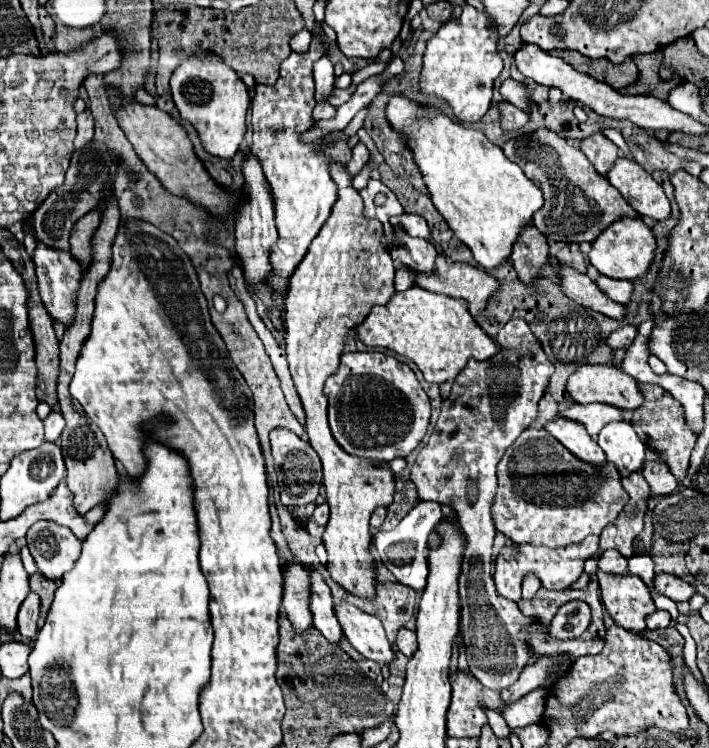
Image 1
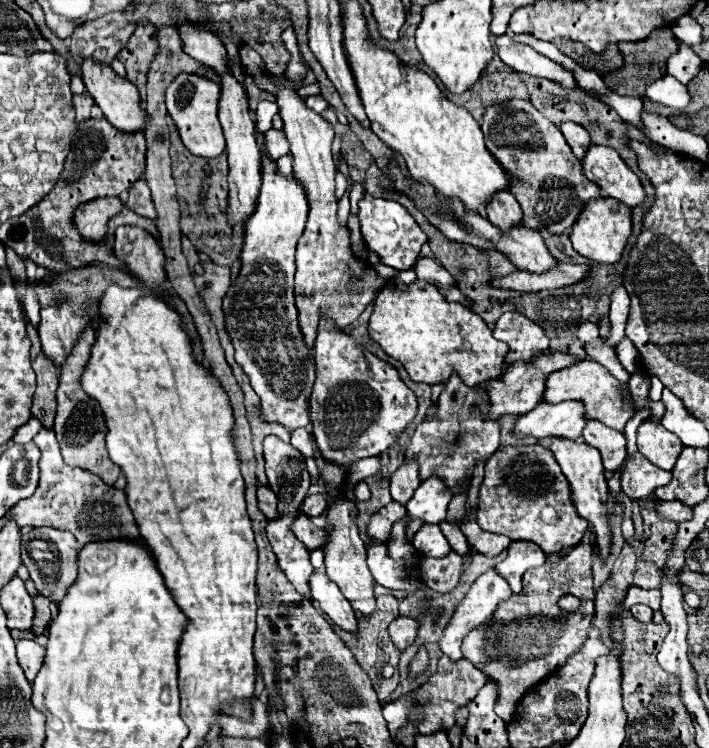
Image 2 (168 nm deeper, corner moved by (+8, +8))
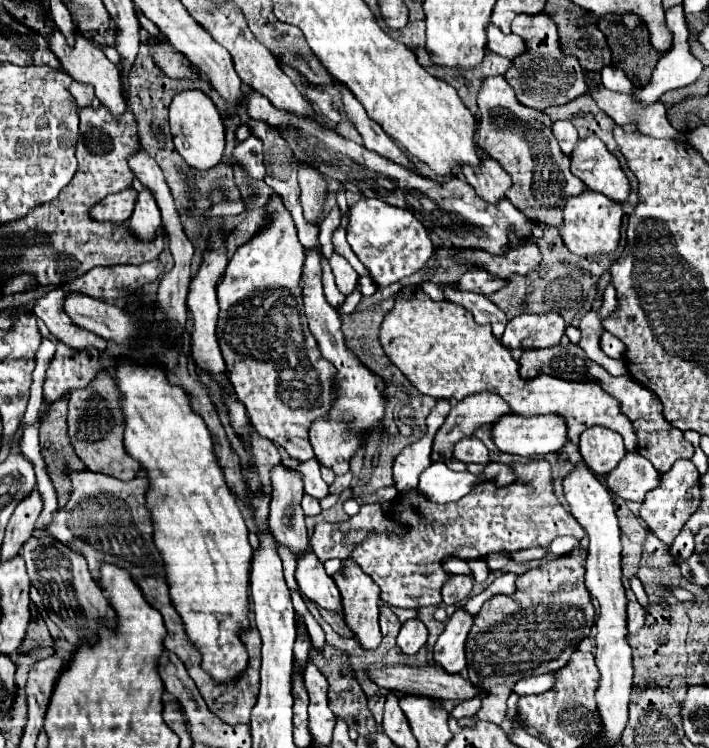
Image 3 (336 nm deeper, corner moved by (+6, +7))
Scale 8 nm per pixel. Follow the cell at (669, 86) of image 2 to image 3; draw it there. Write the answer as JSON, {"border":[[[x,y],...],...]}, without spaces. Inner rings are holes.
{"border":[[[603,67],[601,71],[601,77],[603,77],[603,85],[607,89],[613,89],[613,91],[621,91],[621,93],[631,93],[633,91],[633,83],[625,77],[625,73],[617,67]]]}

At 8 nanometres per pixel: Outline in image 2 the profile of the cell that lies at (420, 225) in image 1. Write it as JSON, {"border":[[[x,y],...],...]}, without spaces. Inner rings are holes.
{"border":[[[367,194],[359,204],[359,222],[363,240],[369,244],[369,248],[379,254],[383,264],[399,270],[411,268],[421,252],[421,246],[427,242],[427,236],[415,222],[415,218],[405,210],[405,206],[401,206],[395,200],[373,198]]]}

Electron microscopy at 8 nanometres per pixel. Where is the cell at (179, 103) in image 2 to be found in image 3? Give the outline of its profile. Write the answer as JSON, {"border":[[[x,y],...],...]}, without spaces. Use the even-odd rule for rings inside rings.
{"border":[[[191,89],[175,95],[169,105],[169,125],[171,125],[175,149],[179,151],[179,155],[185,159],[189,167],[207,171],[217,163],[221,163],[223,149],[225,149],[225,127],[217,107],[205,93]]]}

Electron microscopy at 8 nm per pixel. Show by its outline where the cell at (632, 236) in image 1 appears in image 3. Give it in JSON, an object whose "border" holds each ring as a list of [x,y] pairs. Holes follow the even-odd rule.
{"border":[[[583,191],[577,197],[569,197],[563,207],[563,227],[559,231],[563,243],[567,249],[575,255],[595,255],[595,253],[613,253],[619,245],[621,237],[621,219],[623,209],[619,203],[611,201],[609,197],[603,197],[603,193],[595,191]]]}

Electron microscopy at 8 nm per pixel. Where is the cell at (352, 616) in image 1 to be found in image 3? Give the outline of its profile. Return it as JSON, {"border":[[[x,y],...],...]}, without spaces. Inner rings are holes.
{"border":[[[311,549],[297,557],[295,579],[299,583],[301,593],[307,599],[311,599],[313,603],[317,603],[323,609],[331,609],[331,611],[341,613],[341,597],[339,597],[337,585],[325,573],[323,563],[315,557],[315,553]]]}

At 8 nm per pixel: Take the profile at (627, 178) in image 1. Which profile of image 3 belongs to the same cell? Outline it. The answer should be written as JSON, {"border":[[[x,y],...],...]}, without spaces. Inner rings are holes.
{"border":[[[599,137],[579,139],[571,157],[571,173],[579,177],[587,189],[599,191],[613,201],[627,201],[629,181],[621,171],[617,157],[603,145]]]}

